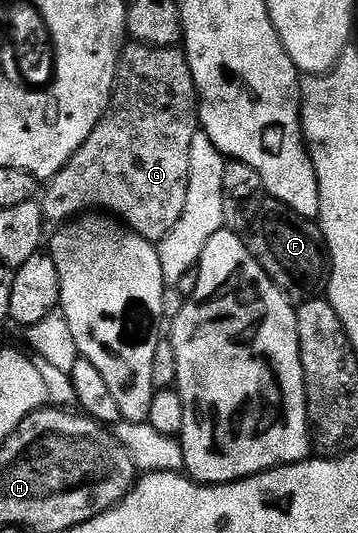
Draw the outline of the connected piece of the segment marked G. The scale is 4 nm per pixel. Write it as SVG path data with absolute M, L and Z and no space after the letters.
M128 44L119 54L115 89L103 117L97 127L93 127L93 135L85 139L65 168L46 182L47 194L41 197L44 218L48 222L63 223L84 211L94 210L91 209L94 205L100 205L103 209L116 209L120 213L118 216L148 241L162 241L185 211L189 187L189 147L193 147L193 135L200 129L199 92L189 59L182 48Z

